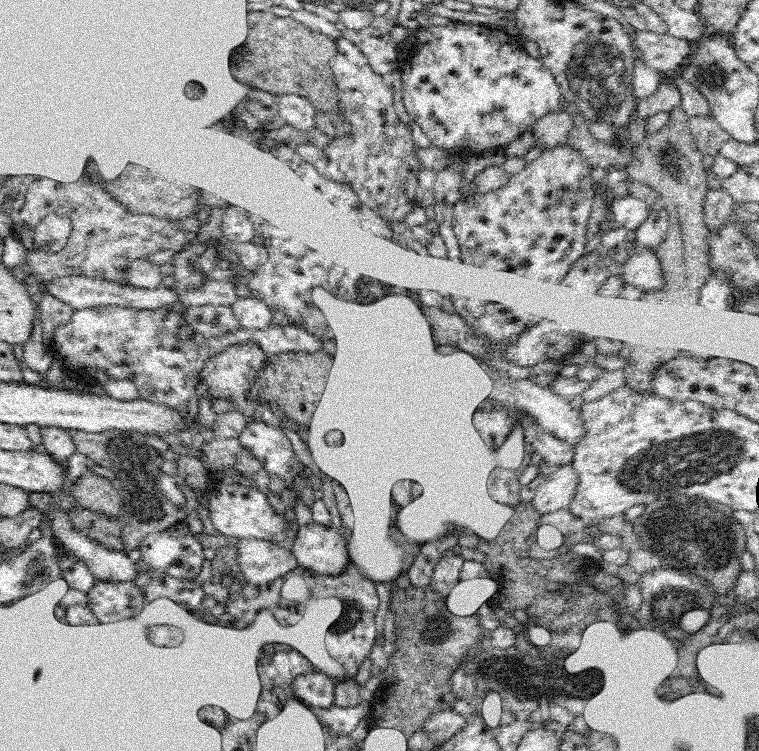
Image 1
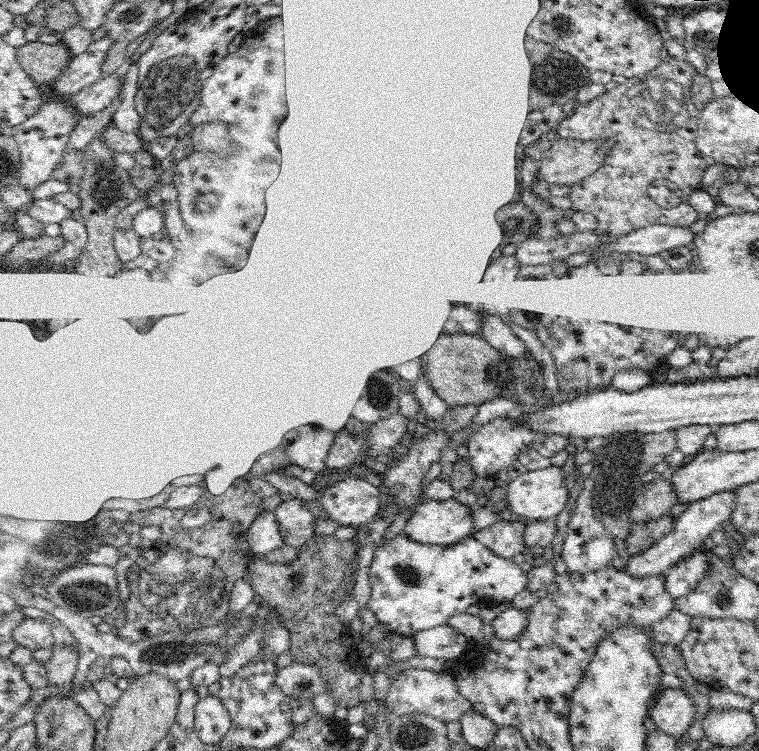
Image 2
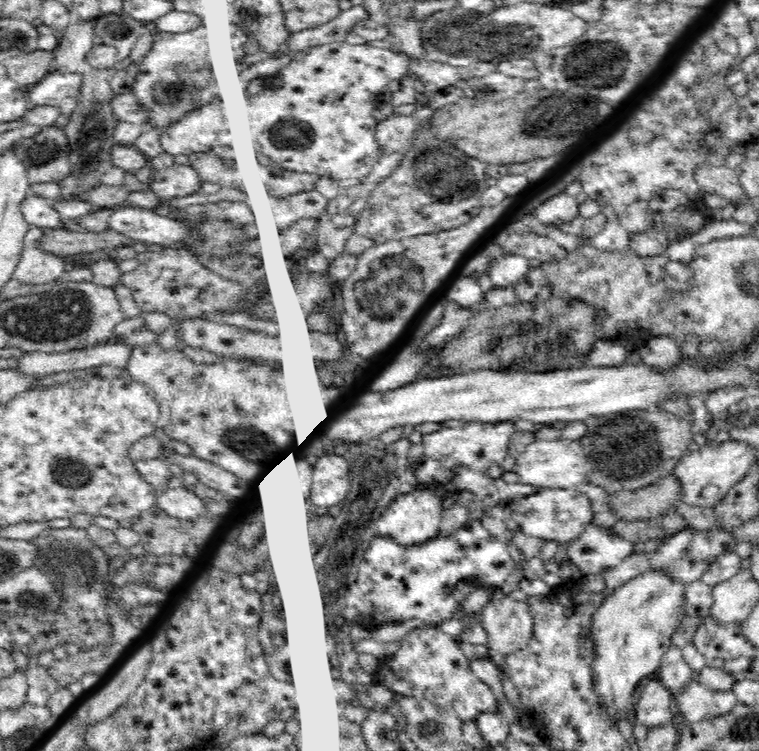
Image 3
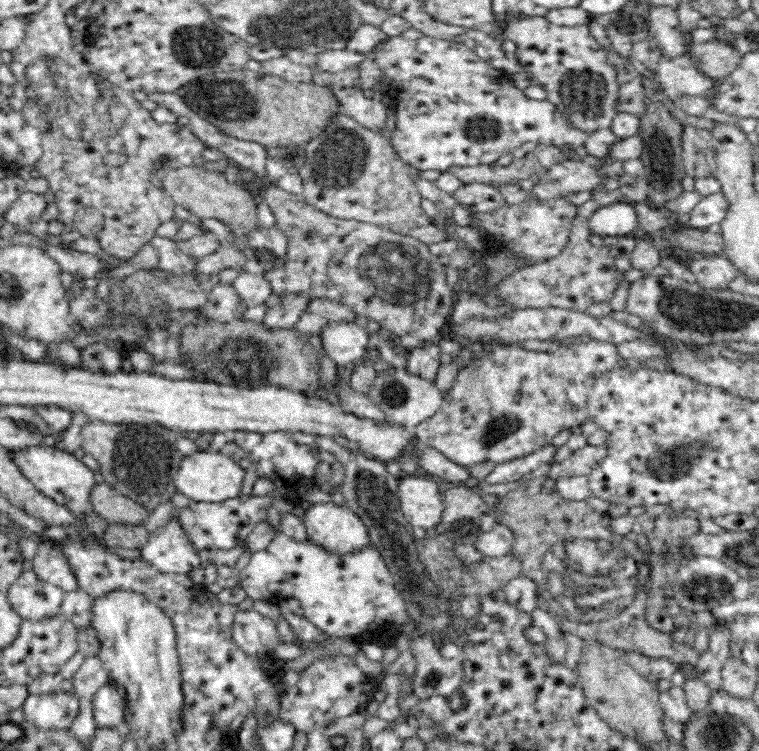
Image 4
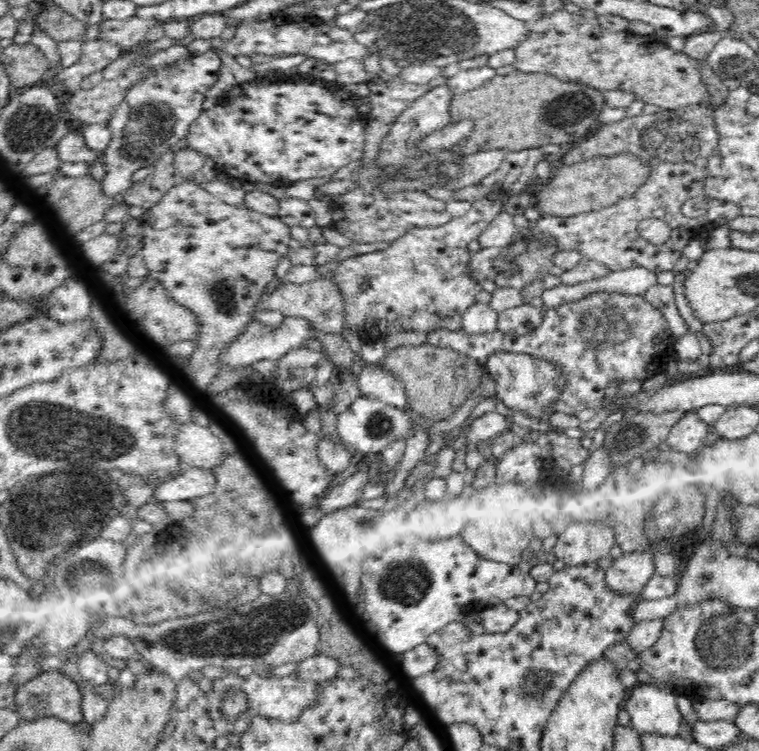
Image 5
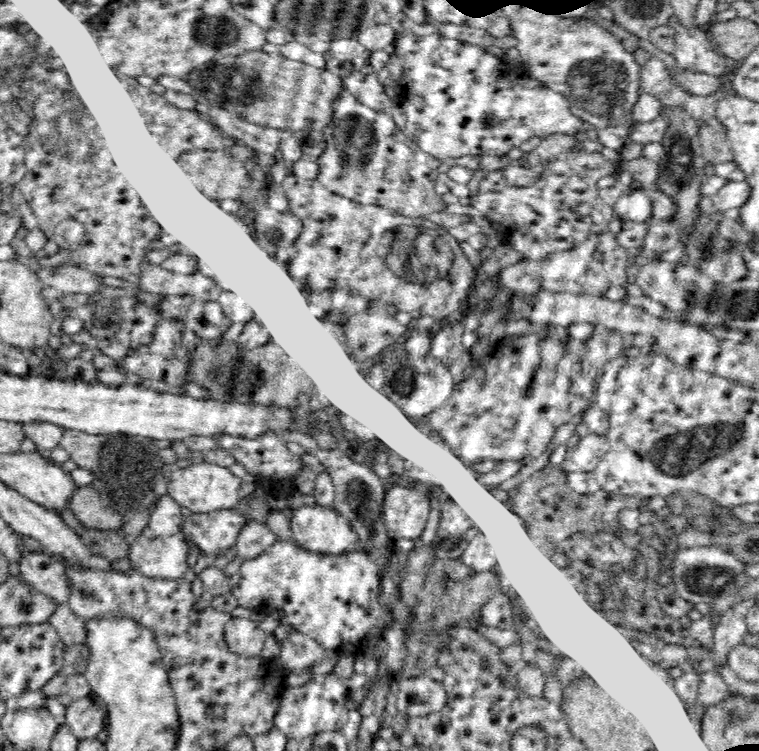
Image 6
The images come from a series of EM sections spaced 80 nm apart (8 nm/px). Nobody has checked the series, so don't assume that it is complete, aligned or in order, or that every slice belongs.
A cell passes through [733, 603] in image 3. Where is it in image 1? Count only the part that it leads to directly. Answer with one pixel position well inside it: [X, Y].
[30, 575]

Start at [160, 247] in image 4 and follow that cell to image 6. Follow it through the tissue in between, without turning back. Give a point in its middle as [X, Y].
[155, 279]

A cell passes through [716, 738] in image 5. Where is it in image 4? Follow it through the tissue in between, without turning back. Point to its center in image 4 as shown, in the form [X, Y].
[59, 710]

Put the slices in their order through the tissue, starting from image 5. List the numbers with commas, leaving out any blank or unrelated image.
5, 1, 2, 6, 4, 3

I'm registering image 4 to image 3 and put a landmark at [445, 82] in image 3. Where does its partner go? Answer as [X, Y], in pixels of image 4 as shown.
[333, 68]

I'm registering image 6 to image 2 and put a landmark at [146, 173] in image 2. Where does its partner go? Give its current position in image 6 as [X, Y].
[632, 164]

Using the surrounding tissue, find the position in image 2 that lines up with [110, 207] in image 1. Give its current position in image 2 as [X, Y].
[612, 172]

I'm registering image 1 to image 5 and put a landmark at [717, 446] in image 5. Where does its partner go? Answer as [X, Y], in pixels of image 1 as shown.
[30, 457]

